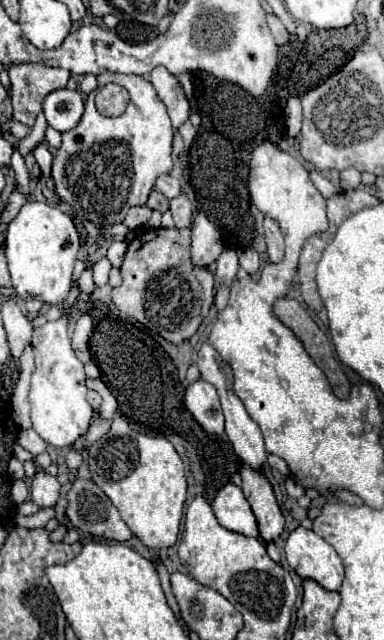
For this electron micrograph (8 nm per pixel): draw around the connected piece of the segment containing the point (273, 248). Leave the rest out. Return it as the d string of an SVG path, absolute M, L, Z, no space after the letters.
M265 217L263 227L265 227L265 239L267 239L267 255L273 263L277 263L283 259L283 245L285 245L281 229L279 229L277 221L271 217Z

